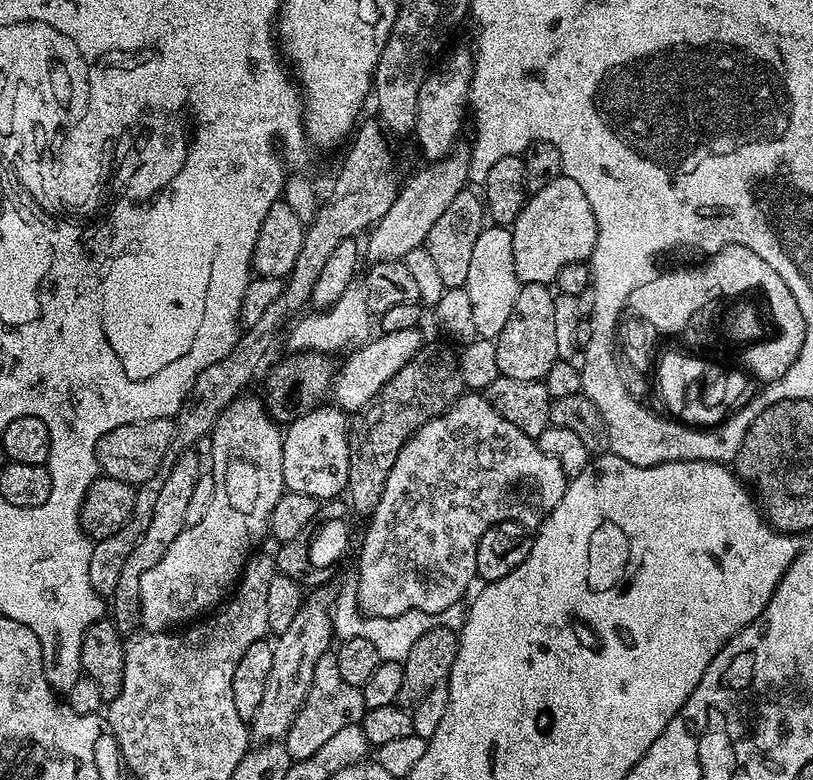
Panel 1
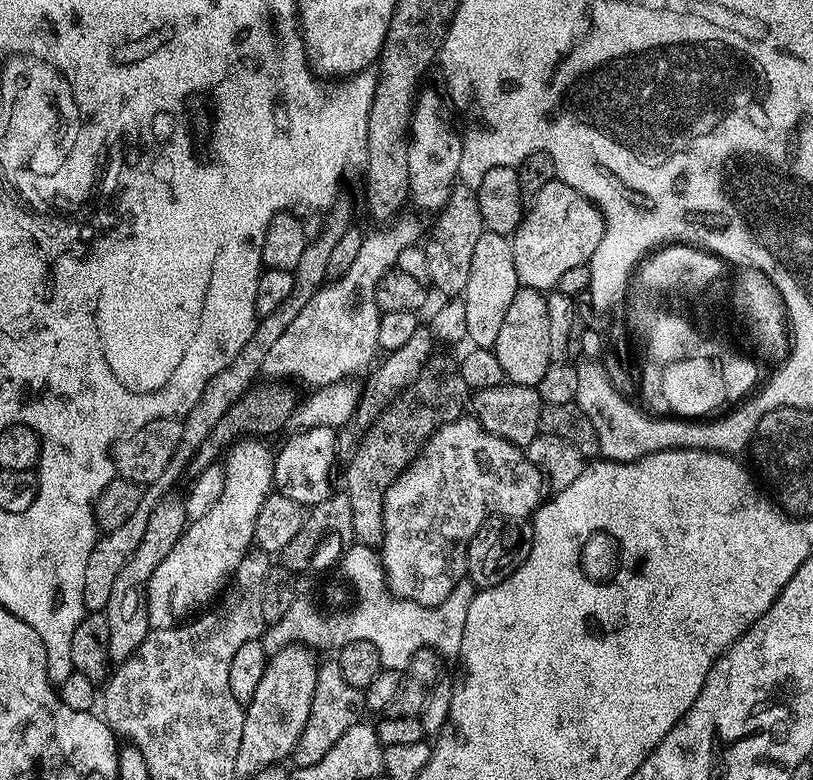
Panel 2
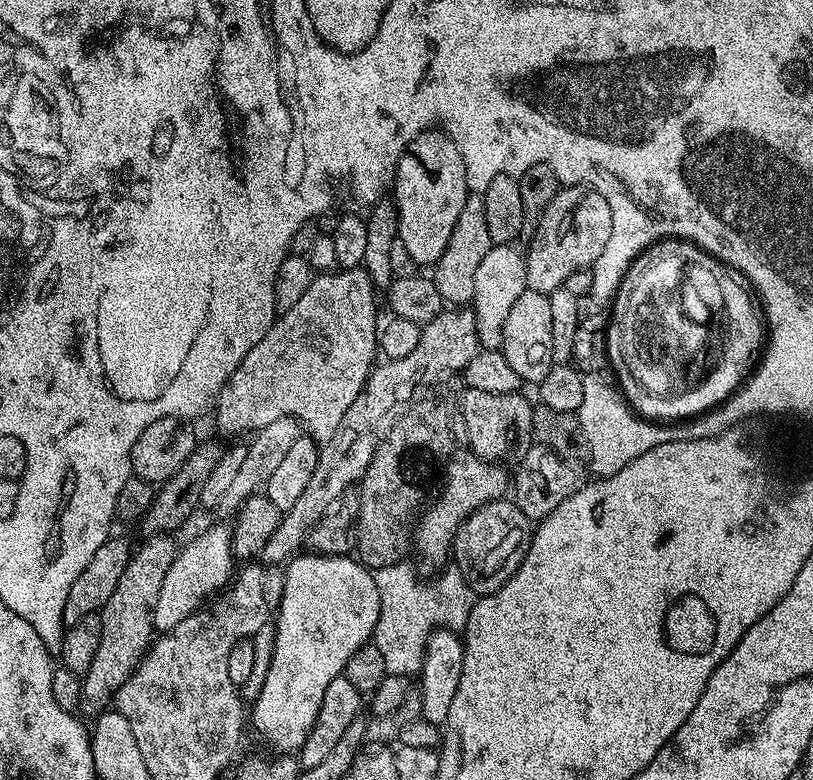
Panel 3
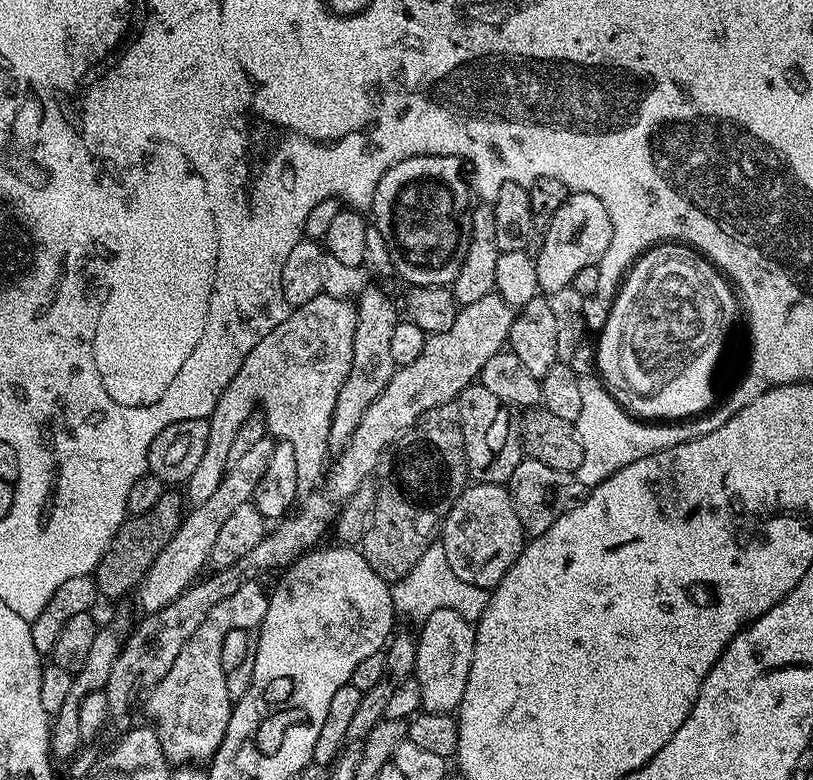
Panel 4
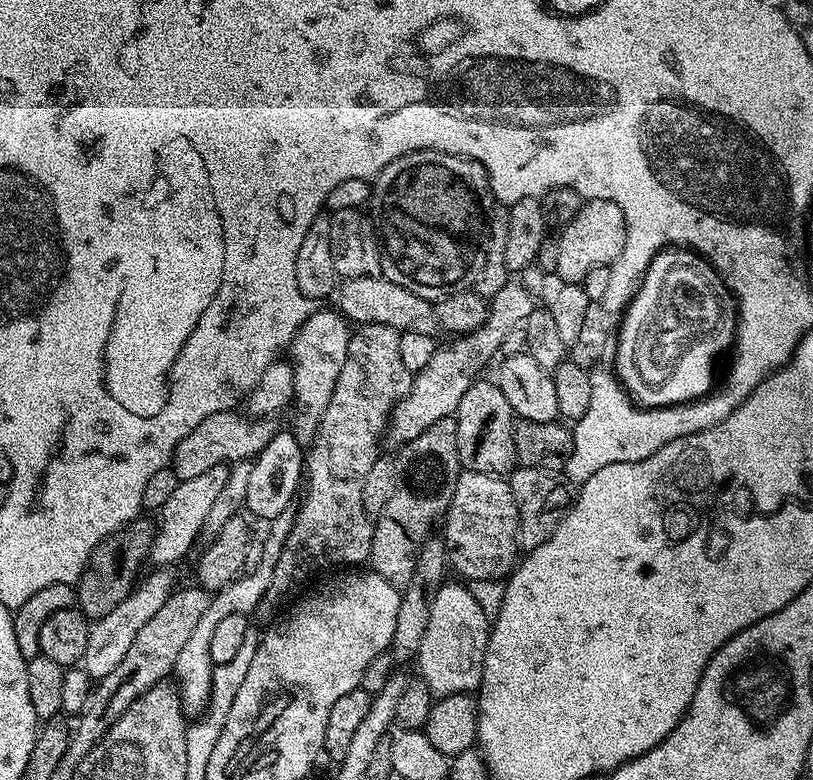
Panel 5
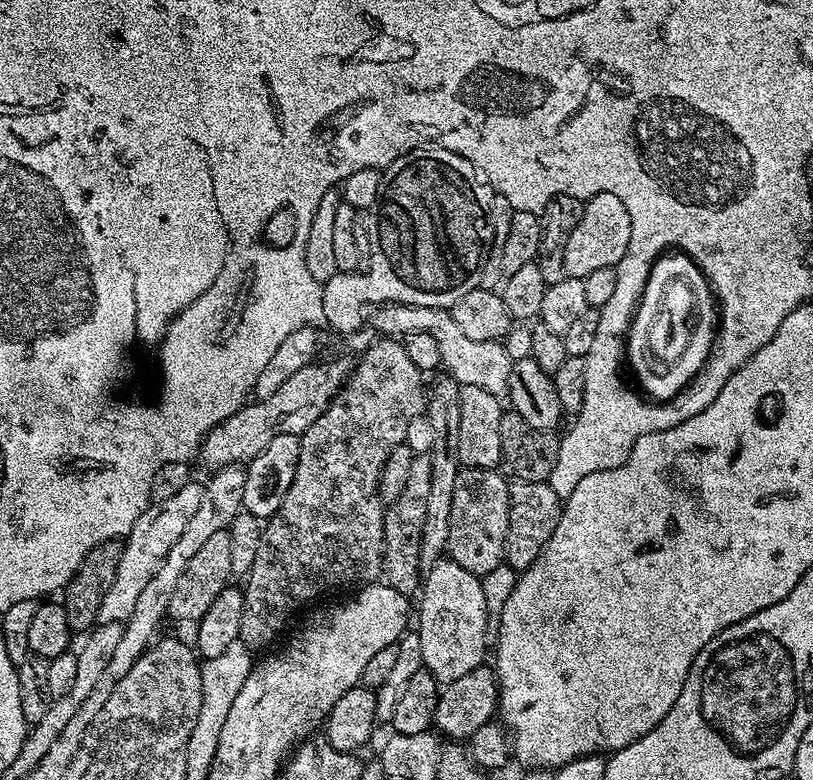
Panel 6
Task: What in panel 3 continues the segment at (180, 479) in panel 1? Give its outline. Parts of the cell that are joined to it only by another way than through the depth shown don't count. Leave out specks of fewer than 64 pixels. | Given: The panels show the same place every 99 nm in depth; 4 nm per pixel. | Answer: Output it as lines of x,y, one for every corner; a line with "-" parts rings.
172,534
147,537
143,541
145,544
137,547
128,557
126,570
122,570
122,578
118,578
118,590
110,594
110,602
106,602
106,606
98,613
98,654
94,654
94,663
80,681
79,711
85,712
90,718
96,718
113,707
117,690
132,677
134,669
145,659
153,643
154,606
158,606
158,594
162,594
166,570
170,570
178,551
176,539

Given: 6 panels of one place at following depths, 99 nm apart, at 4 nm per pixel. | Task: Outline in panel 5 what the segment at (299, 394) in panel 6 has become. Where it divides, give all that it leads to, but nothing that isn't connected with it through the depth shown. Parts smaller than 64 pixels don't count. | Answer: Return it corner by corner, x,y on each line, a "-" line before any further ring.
236,410
210,414
210,418
202,418
202,422
194,426
191,434
176,444
170,459
170,467
182,481
198,478
198,474
206,474
206,470
212,470
219,464
234,465
240,461
251,461
264,449
266,442
274,438
278,430
278,424
275,422
272,418
251,420

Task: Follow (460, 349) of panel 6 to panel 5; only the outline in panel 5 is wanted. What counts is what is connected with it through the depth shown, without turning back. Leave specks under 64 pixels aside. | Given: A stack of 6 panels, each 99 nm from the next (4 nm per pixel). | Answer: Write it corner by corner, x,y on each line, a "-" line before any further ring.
361,274
349,280
339,281
334,292
334,299
336,298
334,308
345,320
356,326
361,324
390,326
398,333
417,332
427,336
437,335
438,325
433,301
418,298
418,294
410,294
410,290
384,279
383,275
368,275

